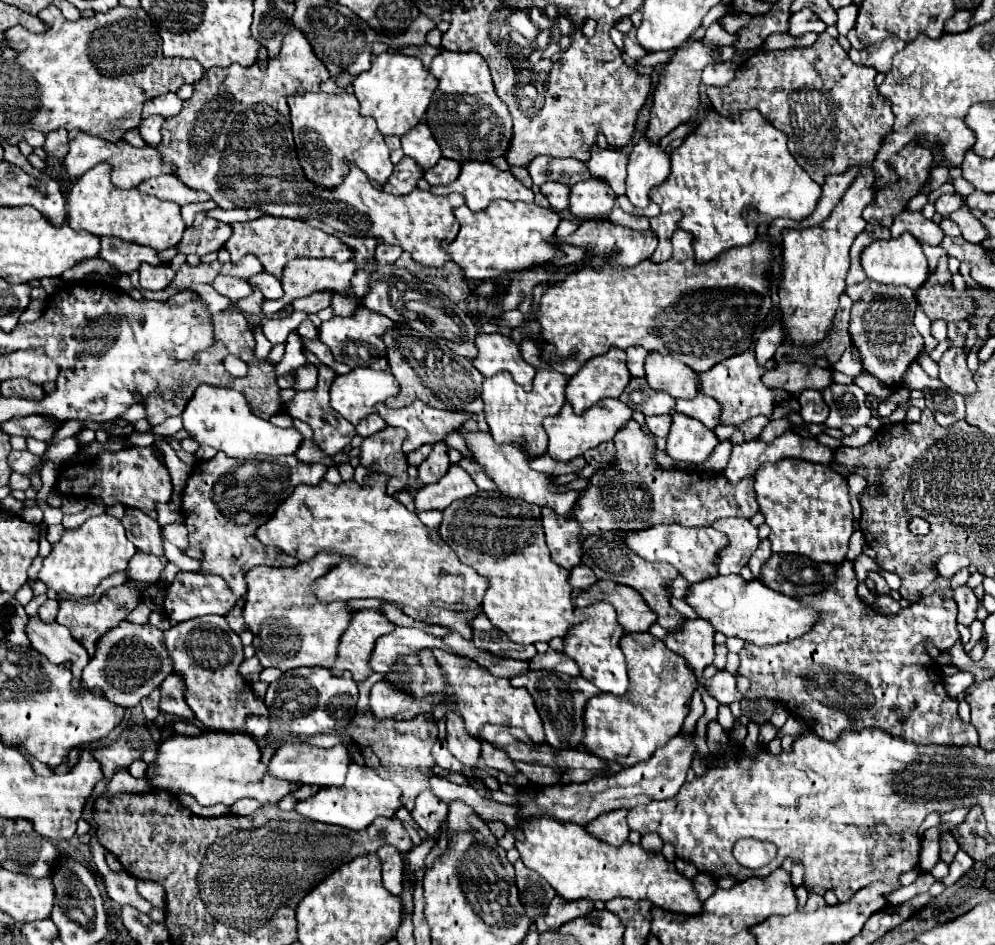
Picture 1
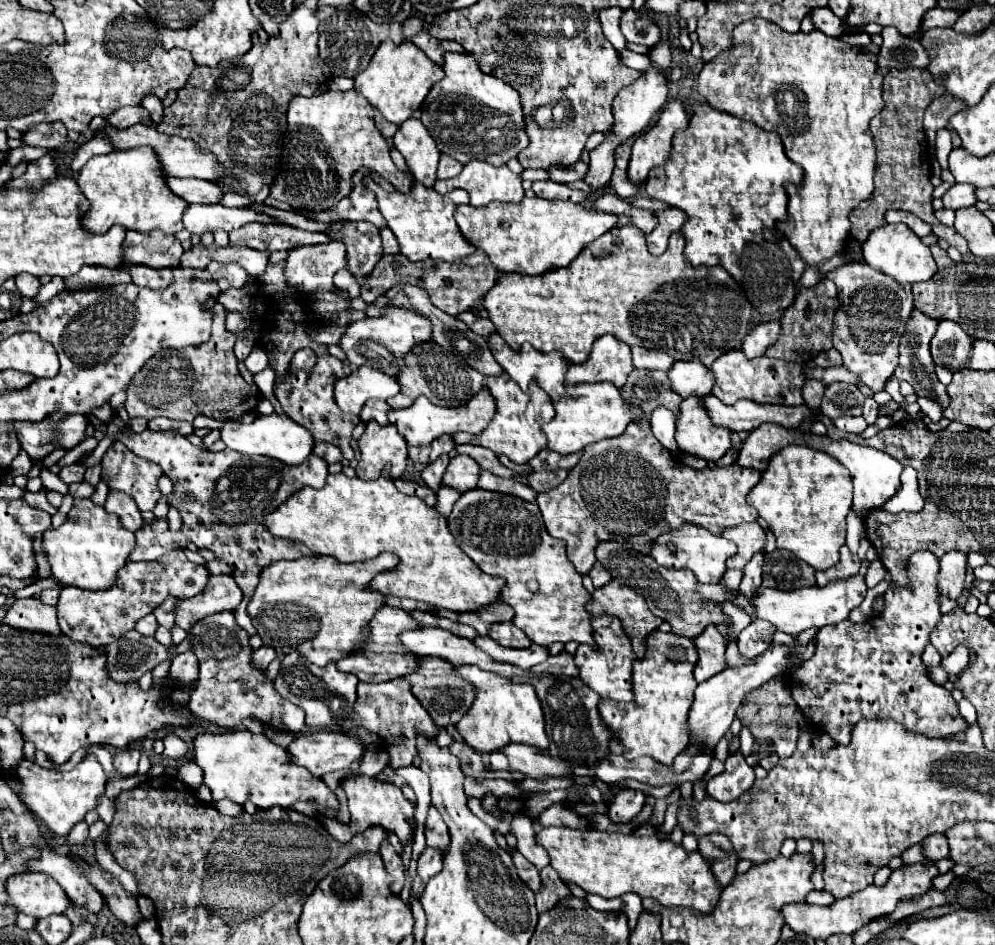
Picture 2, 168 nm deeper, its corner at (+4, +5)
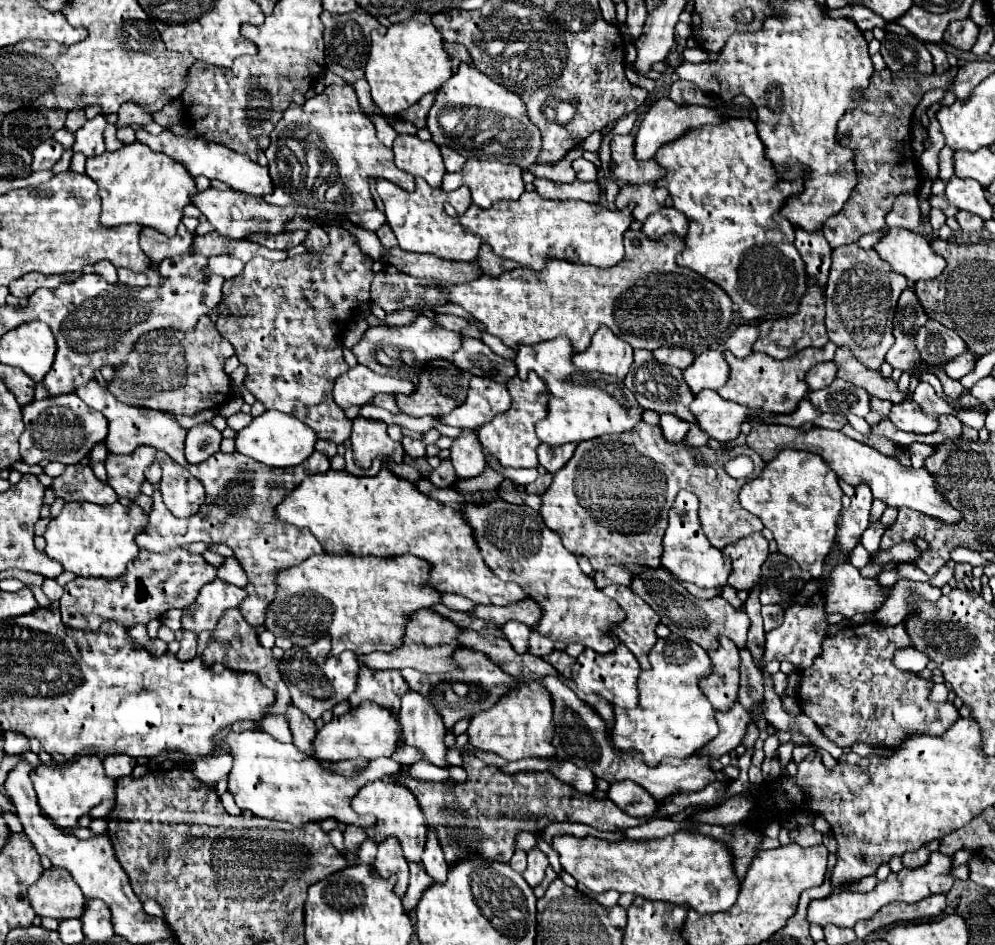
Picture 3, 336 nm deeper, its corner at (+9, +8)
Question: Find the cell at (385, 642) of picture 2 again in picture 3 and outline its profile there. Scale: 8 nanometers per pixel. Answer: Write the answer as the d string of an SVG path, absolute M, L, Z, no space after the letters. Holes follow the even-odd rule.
M419 610L413 614L411 622L407 624L407 636L403 646L397 650L385 654L385 652L373 652L365 656L365 664L373 670L403 670L403 668L415 668L419 672L431 674L431 672L447 672L455 670L455 662L451 662L451 654L461 648L459 646L459 634L463 630L449 618L437 614L435 610Z

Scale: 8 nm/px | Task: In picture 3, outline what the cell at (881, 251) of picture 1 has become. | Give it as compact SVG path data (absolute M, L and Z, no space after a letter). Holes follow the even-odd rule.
M893 228L887 236L883 236L881 242L875 244L875 250L909 282L933 280L945 268L945 260L931 250L927 238L911 230Z

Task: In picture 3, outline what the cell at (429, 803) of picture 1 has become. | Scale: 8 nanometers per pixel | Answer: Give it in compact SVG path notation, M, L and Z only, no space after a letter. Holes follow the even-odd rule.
M433 830L427 834L427 844L425 844L425 852L423 852L423 866L435 882L445 882L447 880L449 868L445 864L443 850L441 850L439 840L437 840Z

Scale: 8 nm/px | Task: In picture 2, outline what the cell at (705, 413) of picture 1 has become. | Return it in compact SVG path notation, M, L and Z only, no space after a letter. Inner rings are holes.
M714 395L700 397L700 403L704 403L704 409L708 411L714 425L720 425L732 431L748 431L748 433L752 429L758 429L764 423L778 423L786 429L796 429L804 419L814 415L814 411L810 411L806 405L800 405L800 407L760 405L746 399L734 405L724 405Z

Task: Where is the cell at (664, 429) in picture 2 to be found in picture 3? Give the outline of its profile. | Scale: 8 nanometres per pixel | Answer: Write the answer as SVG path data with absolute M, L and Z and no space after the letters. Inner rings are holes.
M661 414L661 428L663 428L663 434L665 434L667 440L681 442L687 436L691 424L689 422L683 422L675 414Z

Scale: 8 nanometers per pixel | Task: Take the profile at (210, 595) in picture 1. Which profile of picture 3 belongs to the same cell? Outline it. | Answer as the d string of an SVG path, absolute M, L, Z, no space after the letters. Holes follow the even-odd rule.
M213 580L211 584L203 586L197 600L183 610L183 628L193 632L215 630L219 618L229 608L237 608L247 598L245 588L237 588L223 580Z

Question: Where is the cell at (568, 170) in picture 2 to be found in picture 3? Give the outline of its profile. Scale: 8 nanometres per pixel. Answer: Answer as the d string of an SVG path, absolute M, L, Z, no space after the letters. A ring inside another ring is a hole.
M577 158L573 162L573 170L577 172L577 178L583 182L595 182L597 180L597 168L585 158Z

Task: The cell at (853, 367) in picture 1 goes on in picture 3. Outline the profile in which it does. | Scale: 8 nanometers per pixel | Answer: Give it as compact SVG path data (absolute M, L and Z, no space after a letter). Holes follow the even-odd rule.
M827 342L823 348L807 348L785 360L775 360L767 354L757 354L757 352L749 354L747 358L735 358L731 352L725 352L725 358L731 366L731 376L727 384L717 392L725 400L743 404L751 410L763 410L767 414L791 414L797 410L799 402L809 392L809 386L805 382L807 370L819 362L825 362L827 358L833 360L836 350L837 346L833 342Z

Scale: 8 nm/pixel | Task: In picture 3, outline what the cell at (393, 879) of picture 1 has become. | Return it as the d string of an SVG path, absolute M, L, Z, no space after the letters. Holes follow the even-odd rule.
M395 836L385 838L379 844L377 856L373 860L373 872L379 878L389 878L391 874L397 874L397 886L395 886L395 894L397 896L405 896L407 890L407 880L409 880L409 864L403 856L403 850L399 846L399 840Z

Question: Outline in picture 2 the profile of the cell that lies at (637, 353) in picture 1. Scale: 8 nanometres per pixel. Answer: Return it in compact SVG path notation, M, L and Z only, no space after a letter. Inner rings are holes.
M632 347L632 361L634 361L634 369L660 369L666 371L672 367L674 359L666 353L656 353L652 349L640 349L640 347Z

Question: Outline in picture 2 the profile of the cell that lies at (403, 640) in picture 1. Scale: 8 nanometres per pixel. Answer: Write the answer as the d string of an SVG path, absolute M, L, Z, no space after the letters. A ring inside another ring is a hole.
M420 627L412 631L404 631L400 635L400 643L418 655L430 655L430 657L444 657L452 665L478 665L482 669L500 673L502 677L512 675L526 675L530 671L522 671L514 665L494 661L486 653L478 651L470 639L456 637L450 631L444 631L440 627Z

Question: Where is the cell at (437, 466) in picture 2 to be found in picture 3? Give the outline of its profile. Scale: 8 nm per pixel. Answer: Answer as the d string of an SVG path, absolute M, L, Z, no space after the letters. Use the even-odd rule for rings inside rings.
M443 460L441 466L431 472L429 480L431 480L437 488L447 488L447 486L453 486L455 482L459 482L459 480L455 478L455 468L451 466L449 460Z

